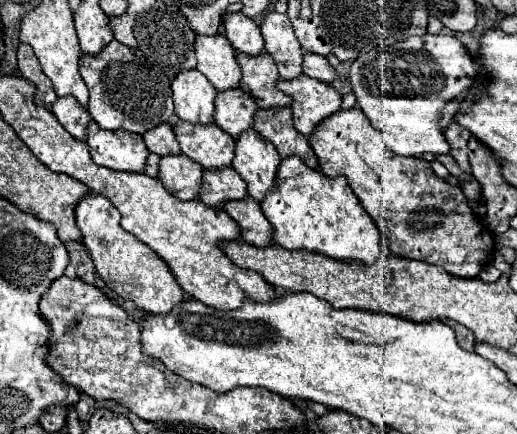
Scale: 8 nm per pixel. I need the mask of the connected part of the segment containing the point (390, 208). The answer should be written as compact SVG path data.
M360 108L338 110L322 120L318 128L308 134L308 144L318 158L318 168L322 174L326 174L328 178L344 176L348 180L364 210L370 214L372 220L378 222L382 230L382 242L388 252L402 258L442 266L446 268L446 272L458 278L476 278L478 272L486 266L488 256L494 252L494 234L488 232L472 214L462 190L458 186L446 184L442 178L436 178L430 162L422 158L404 158L392 154L386 148L380 132L376 132L376 128L368 124L368 118L360 112Z

